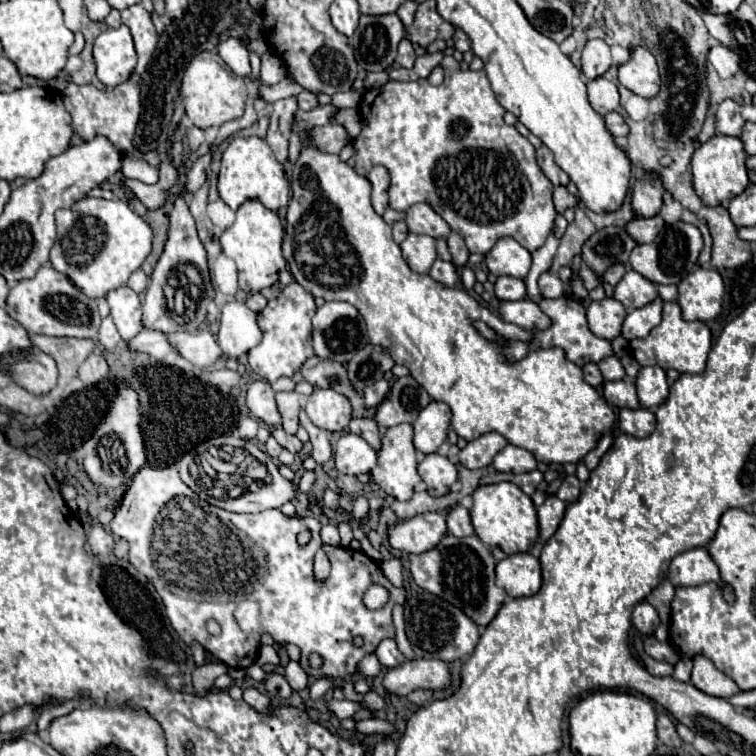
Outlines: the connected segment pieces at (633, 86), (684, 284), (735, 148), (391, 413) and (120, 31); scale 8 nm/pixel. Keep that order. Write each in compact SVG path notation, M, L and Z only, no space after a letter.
M634 48L632 58L618 66L618 80L642 98L654 98L660 90L660 74L654 56L646 48Z
M698 268L678 284L684 320L712 320L722 310L724 280L716 270Z
M714 134L708 142L704 142L692 156L692 182L694 190L706 206L720 206L724 200L732 200L734 196L742 194L748 186L748 172L744 166L746 150L740 138Z
M402 376L392 384L386 400L378 406L374 420L386 428L402 422L412 424L426 404L430 404L428 392L412 376Z
M122 24L120 28L108 28L94 42L94 60L98 68L98 80L114 88L126 82L136 68L136 50L130 30Z

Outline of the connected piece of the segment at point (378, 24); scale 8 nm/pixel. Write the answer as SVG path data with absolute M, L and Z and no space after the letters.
M396 14L360 16L360 26L350 40L358 66L366 72L388 70L404 32L404 24Z

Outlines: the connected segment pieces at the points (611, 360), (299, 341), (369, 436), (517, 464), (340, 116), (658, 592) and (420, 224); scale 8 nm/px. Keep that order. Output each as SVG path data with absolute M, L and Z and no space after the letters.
M608 356L606 360L600 360L598 368L600 368L604 380L622 380L626 376L624 366L620 364L620 360L616 356Z
M298 282L288 284L278 298L270 300L266 308L258 314L260 328L264 332L264 338L258 346L254 346L248 352L248 364L250 368L264 380L274 382L280 376L292 378L294 372L300 370L306 358L314 356L312 352L312 316L316 314L314 296L310 296Z
M358 418L358 420L352 420L350 426L348 426L350 432L362 436L374 450L380 450L382 442L380 442L380 434L378 434L378 426L374 420L364 420L364 418Z
M508 444L504 450L500 450L500 452L494 456L492 466L494 466L498 472L522 474L522 472L532 472L532 470L536 470L536 458L534 458L528 450Z
M352 108L352 110L338 110L334 120L338 124L342 124L350 132L350 138L356 138L360 134L360 130L362 130L362 116L360 116L360 110L356 110L356 108Z
M664 580L658 588L654 588L652 592L650 592L650 596L646 598L656 610L658 610L658 614L660 614L660 620L662 622L670 622L670 612L672 612L672 608L670 608L670 602L672 602L672 598L674 598L674 586L668 582L668 580Z
M414 204L408 212L406 212L406 224L408 230L414 234L428 234L432 238L448 238L450 234L450 226L446 224L446 220L432 210L430 204Z

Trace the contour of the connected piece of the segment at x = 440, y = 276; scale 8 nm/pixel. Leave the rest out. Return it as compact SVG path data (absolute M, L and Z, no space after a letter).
M436 258L436 262L432 264L430 276L438 282L444 282L446 286L456 286L458 282L458 272L452 270L452 262L444 262L440 258Z

